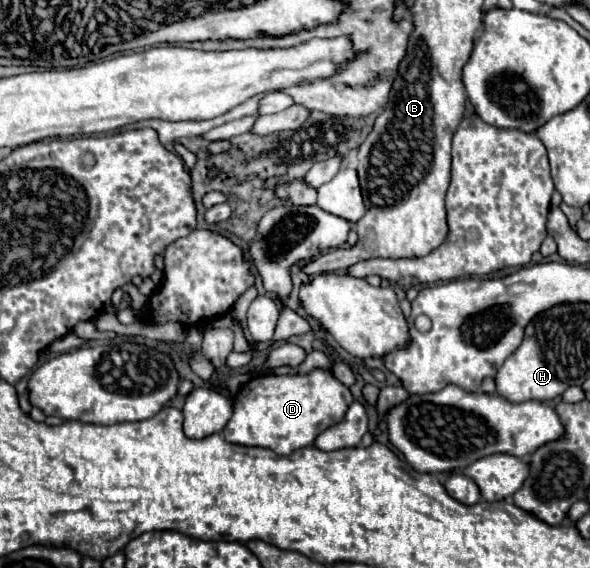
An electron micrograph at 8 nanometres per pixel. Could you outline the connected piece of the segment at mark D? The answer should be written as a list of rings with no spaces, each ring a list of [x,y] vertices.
[[[313,370],[307,376],[275,376],[275,374],[261,374],[249,380],[239,394],[235,396],[235,410],[231,420],[227,422],[223,434],[227,442],[233,444],[243,444],[243,446],[261,446],[269,448],[279,456],[287,456],[293,450],[305,448],[315,442],[315,438],[327,430],[327,426],[333,426],[343,420],[349,404],[353,402],[353,396],[347,386],[343,386],[331,372],[323,370]]]

